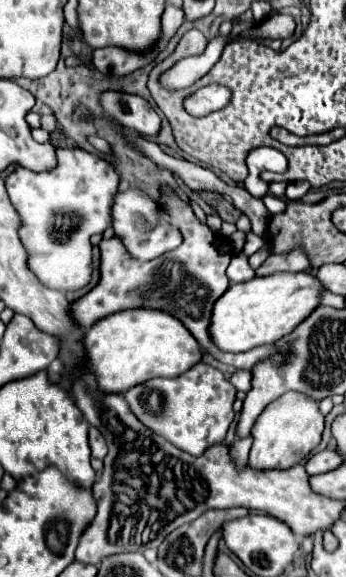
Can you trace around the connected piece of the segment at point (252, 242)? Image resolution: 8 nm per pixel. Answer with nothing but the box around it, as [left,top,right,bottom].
[243,233,265,255]

